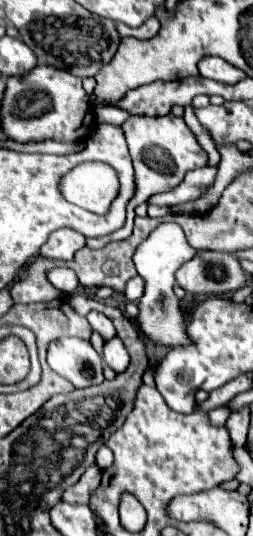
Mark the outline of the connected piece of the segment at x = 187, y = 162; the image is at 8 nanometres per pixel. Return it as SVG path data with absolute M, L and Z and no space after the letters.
M166 114L166 116L158 116L158 118L150 118L150 116L130 116L124 124L124 134L126 134L126 142L130 148L130 156L132 156L132 164L134 164L134 182L136 182L136 192L128 202L126 208L126 222L120 230L106 234L106 236L98 236L98 238L88 238L86 246L90 248L104 248L108 242L114 240L124 240L130 236L132 232L132 222L134 222L134 208L142 202L148 202L150 196L160 194L160 192L168 192L174 186L178 186L184 178L184 174L188 170L194 168L202 168L208 164L208 154L198 146L194 134L190 132L190 128L186 126L186 122L174 114Z

